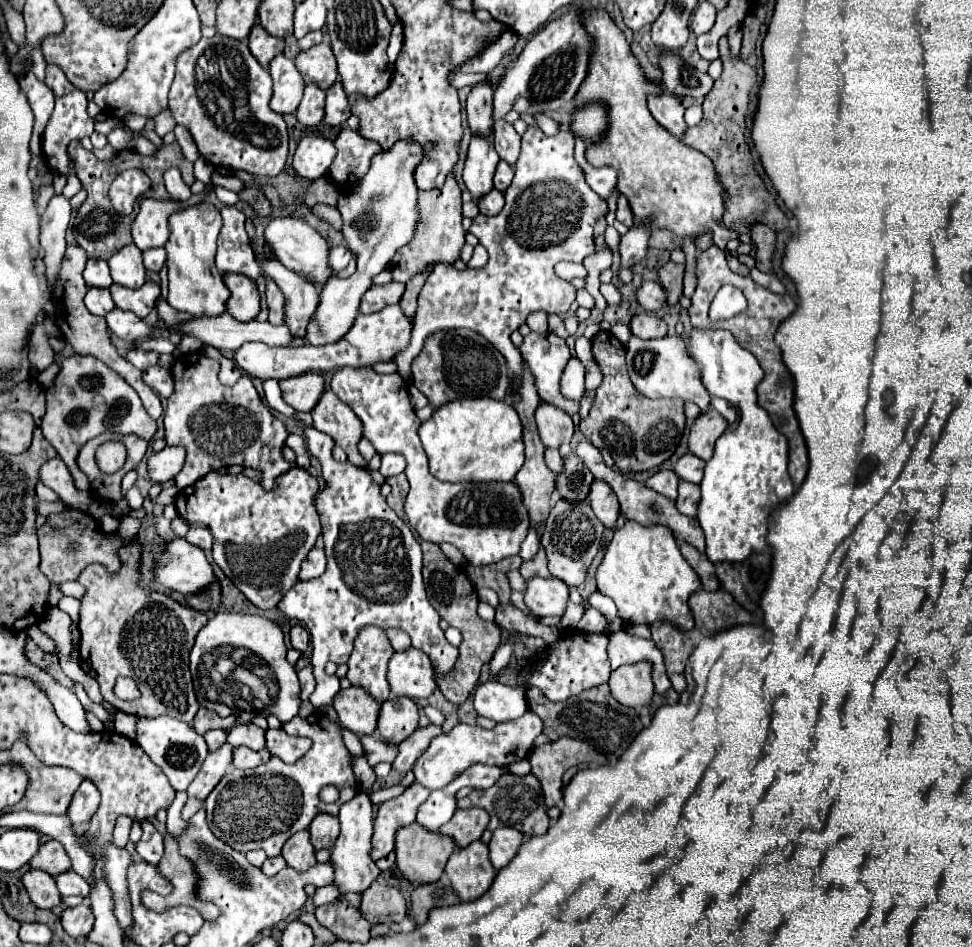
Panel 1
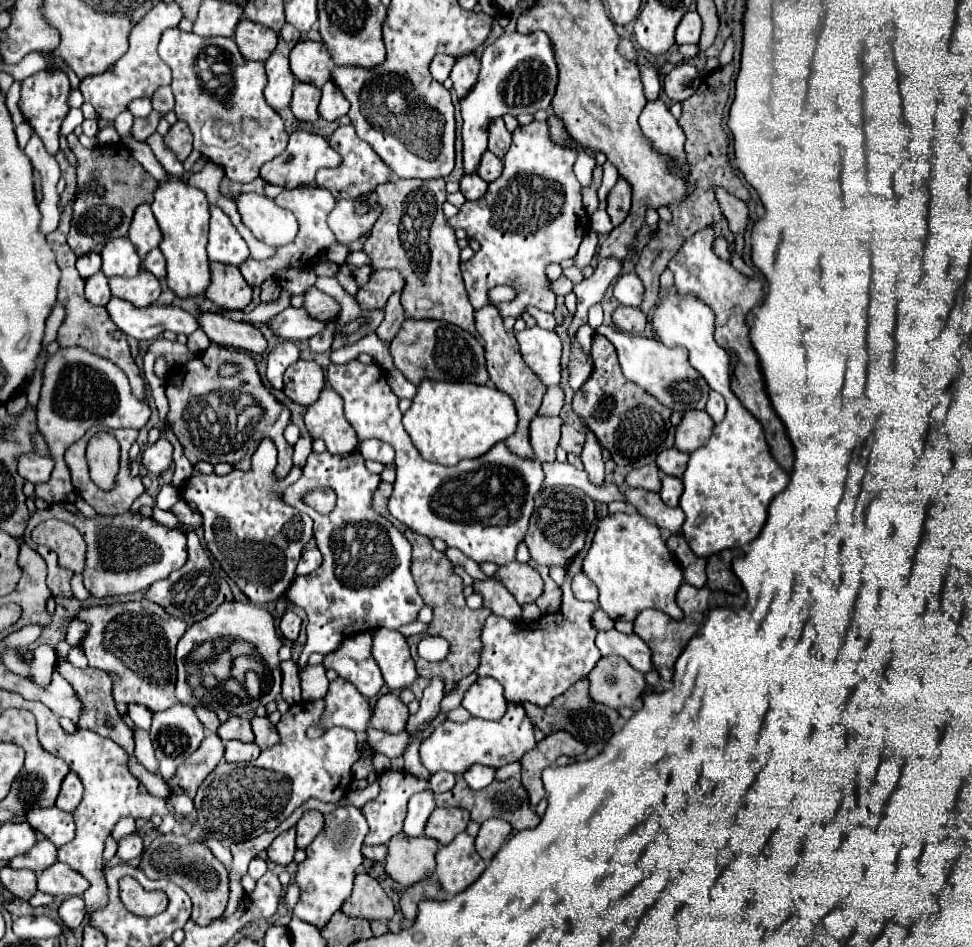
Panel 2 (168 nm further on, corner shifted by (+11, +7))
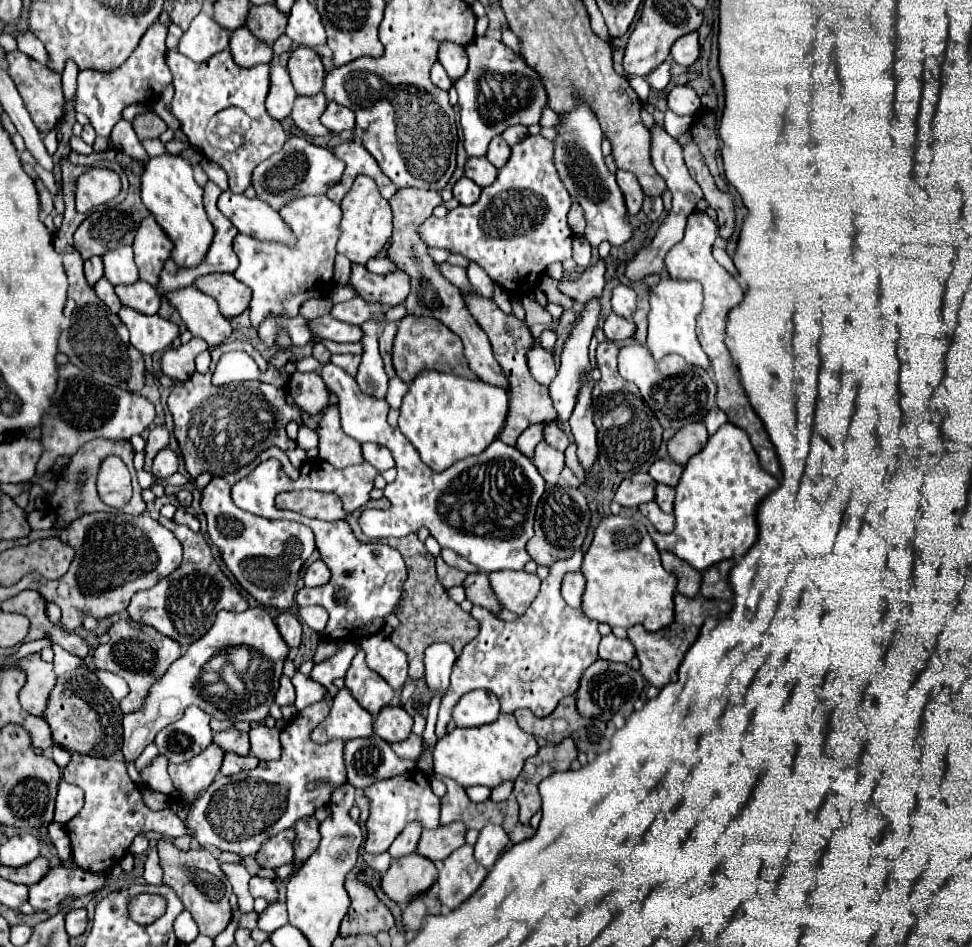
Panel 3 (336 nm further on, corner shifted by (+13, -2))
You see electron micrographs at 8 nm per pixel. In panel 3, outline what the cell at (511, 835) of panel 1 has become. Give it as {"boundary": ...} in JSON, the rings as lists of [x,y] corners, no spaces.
{"boundary":[[[487,825],[485,829],[481,829],[479,839],[475,843],[475,859],[485,869],[491,869],[507,845],[509,845],[509,837],[505,829],[501,829],[499,825]]]}

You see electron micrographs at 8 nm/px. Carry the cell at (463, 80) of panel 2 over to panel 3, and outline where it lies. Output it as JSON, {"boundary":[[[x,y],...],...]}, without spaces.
{"boundary":[[[453,43],[441,45],[441,49],[439,49],[439,63],[445,67],[449,79],[455,83],[467,71],[465,47],[459,47],[459,45],[453,45]]]}

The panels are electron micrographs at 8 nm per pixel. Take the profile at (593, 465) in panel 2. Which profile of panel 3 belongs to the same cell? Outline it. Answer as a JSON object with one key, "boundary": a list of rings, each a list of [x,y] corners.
{"boundary":[[[587,379],[587,385],[581,389],[579,397],[577,397],[577,405],[573,415],[569,417],[569,425],[571,425],[571,433],[575,437],[575,445],[577,445],[577,457],[581,467],[585,469],[585,473],[593,471],[593,465],[597,461],[597,437],[595,437],[595,425],[593,425],[593,409],[591,409],[591,387],[593,381]]]}

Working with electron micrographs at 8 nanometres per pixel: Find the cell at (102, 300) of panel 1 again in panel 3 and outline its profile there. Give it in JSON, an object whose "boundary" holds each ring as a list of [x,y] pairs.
{"boundary":[[[99,279],[97,285],[95,285],[93,289],[95,289],[97,297],[99,297],[99,299],[101,299],[113,313],[117,313],[117,311],[121,309],[121,303],[119,303],[115,291],[113,291],[113,285],[111,285],[107,279]]]}

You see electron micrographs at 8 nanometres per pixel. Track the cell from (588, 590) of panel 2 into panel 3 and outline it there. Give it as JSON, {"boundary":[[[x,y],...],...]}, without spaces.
{"boundary":[[[581,571],[567,573],[561,585],[561,595],[569,607],[581,607],[581,597],[585,591],[585,577],[581,577]]]}

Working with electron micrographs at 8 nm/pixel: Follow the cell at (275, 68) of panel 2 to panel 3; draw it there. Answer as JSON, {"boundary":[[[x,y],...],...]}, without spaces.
{"boundary":[[[271,65],[271,85],[269,85],[269,95],[267,95],[267,113],[281,121],[291,113],[293,101],[297,93],[291,85],[289,71],[281,65]]]}

